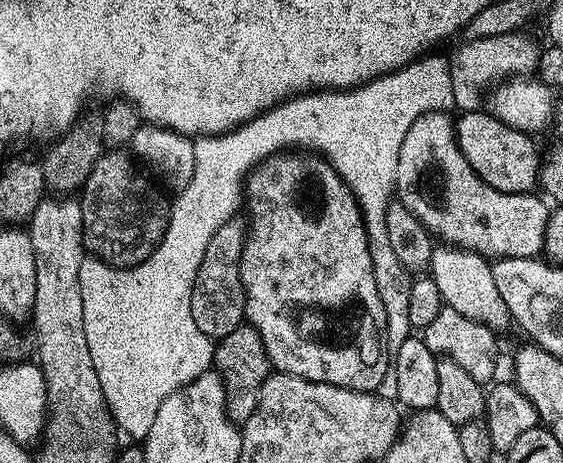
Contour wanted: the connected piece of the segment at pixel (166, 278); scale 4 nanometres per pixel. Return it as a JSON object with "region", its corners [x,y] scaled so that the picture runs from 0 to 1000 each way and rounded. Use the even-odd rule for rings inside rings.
{"region":[[[915,69],[899,71],[885,78],[867,78],[853,86],[838,86],[822,91],[819,104],[805,119],[799,140],[780,114],[760,114],[751,123],[741,125],[718,147],[703,149],[700,156],[687,158],[682,164],[668,166],[661,175],[654,175],[647,184],[632,186],[616,194],[554,194],[552,201],[535,201],[526,210],[513,210],[506,218],[499,218],[483,235],[460,244],[458,251],[448,253],[446,259],[435,261],[419,279],[412,279],[407,287],[378,287],[375,296],[350,296],[345,305],[345,378],[337,387],[332,402],[318,410],[320,428],[309,434],[302,451],[298,473],[298,495],[291,503],[291,514],[284,518],[284,531],[279,533],[270,549],[250,572],[238,572],[233,581],[204,581],[201,572],[192,572],[187,564],[176,564],[172,555],[151,553],[146,568],[146,585],[139,585],[139,611],[146,620],[146,698],[153,715],[153,749],[160,749],[160,775],[167,784],[167,801],[174,801],[174,827],[181,827],[181,853],[185,870],[194,892],[199,896],[201,911],[215,937],[220,935],[236,955],[254,955],[258,944],[266,940],[266,922],[274,922],[274,905],[281,896],[281,879],[288,879],[288,870],[295,870],[295,862],[302,862],[302,853],[309,853],[309,844],[316,844],[325,832],[336,832],[345,819],[352,819],[359,808],[371,803],[380,788],[380,737],[378,730],[368,728],[366,721],[352,708],[352,698],[345,698],[341,687],[341,631],[345,629],[345,603],[352,594],[352,577],[359,568],[359,551],[366,551],[366,531],[371,529],[373,516],[380,516],[380,499],[387,499],[387,490],[394,490],[394,482],[414,475],[421,467],[419,449],[428,449],[430,428],[437,417],[437,384],[446,376],[456,356],[471,350],[480,339],[488,339],[496,328],[506,328],[513,322],[538,322],[570,335],[577,348],[583,348],[609,389],[618,397],[625,417],[632,425],[632,436],[639,443],[643,467],[650,479],[654,499],[654,531],[657,533],[657,559],[664,577],[664,611],[671,620],[671,646],[679,646],[679,672],[686,672],[686,752],[691,765],[702,767],[707,749],[714,749],[714,741],[721,741],[721,732],[734,717],[728,698],[728,620],[735,605],[730,587],[719,585],[714,568],[707,568],[707,551],[700,551],[700,533],[693,525],[693,499],[686,490],[686,456],[700,441],[700,419],[703,413],[703,387],[707,365],[707,341],[714,322],[714,307],[721,300],[721,289],[728,274],[750,248],[760,242],[790,242],[801,238],[806,218],[812,238],[822,242],[840,242],[851,227],[853,197],[865,194],[870,186],[901,171],[917,171],[934,166],[947,160],[956,136],[957,104],[931,80],[933,73]]]}

